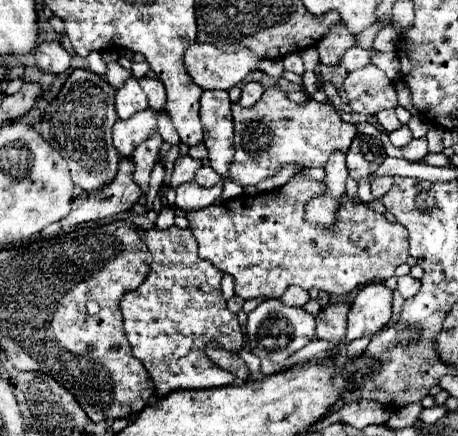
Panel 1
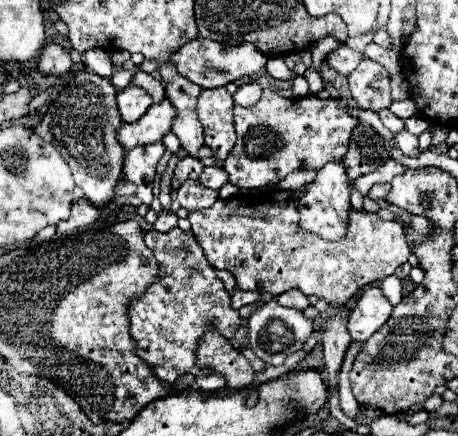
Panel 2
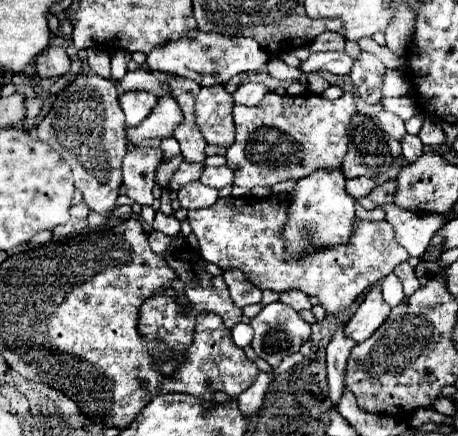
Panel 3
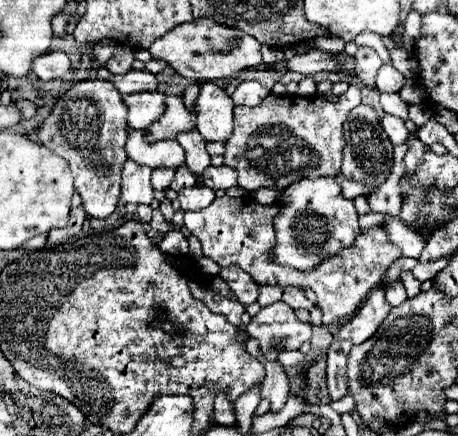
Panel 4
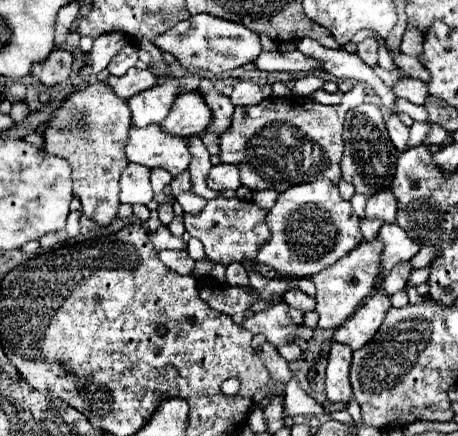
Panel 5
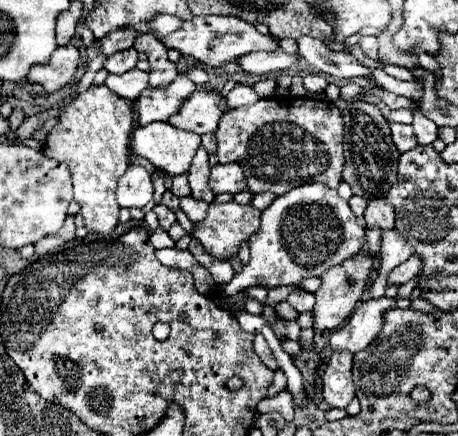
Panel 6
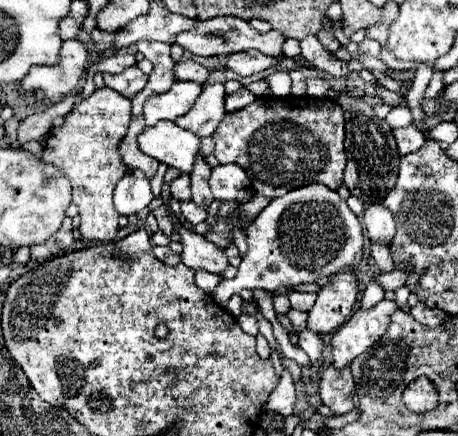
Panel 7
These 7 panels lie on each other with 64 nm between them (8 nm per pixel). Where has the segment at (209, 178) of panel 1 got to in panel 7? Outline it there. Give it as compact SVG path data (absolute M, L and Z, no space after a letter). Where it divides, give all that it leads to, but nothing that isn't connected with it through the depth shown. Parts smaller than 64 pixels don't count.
M218 164L216 168L212 168L210 188L212 188L214 198L228 200L228 202L236 198L250 200L254 196L250 180L238 164L224 164L224 166Z

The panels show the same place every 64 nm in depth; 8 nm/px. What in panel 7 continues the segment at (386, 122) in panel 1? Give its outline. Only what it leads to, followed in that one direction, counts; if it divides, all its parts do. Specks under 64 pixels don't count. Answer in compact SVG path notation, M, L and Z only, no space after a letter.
M412 124L410 126L404 126L404 128L394 128L392 132L394 132L394 138L396 138L396 144L398 144L400 154L416 152L426 142L424 134L420 130L416 130Z

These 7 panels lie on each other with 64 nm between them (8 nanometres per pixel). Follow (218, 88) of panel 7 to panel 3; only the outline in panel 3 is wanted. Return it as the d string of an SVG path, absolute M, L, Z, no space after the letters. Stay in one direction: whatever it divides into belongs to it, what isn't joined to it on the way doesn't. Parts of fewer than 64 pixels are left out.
M162 96L154 112L136 128L126 128L126 140L134 146L158 146L160 140L170 138L174 128L184 120L180 106L172 96Z

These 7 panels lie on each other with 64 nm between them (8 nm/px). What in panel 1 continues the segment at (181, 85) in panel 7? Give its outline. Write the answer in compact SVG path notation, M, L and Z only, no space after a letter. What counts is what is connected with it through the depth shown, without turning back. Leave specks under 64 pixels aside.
M128 78L122 88L116 90L116 112L118 118L130 118L136 112L148 108L148 100L144 96L144 90L140 88L138 80Z

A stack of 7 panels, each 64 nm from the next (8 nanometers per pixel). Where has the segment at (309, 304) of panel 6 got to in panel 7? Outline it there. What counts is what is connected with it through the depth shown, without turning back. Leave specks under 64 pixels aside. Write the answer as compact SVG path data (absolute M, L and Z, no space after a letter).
M290 292L288 294L290 298L290 304L294 310L310 310L314 306L314 300L316 300L316 294L306 294L306 292Z

